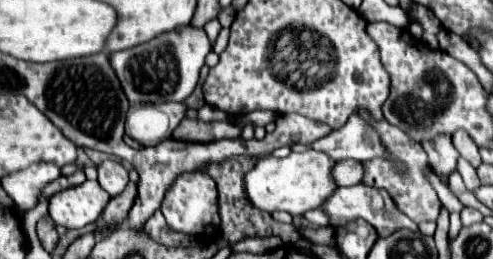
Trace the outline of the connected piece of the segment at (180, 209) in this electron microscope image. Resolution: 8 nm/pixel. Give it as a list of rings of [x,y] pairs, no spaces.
[[[184,172],[180,174],[172,186],[164,194],[164,204],[160,212],[166,218],[168,228],[176,232],[186,232],[196,236],[202,242],[210,242],[220,233],[220,218],[218,218],[218,191],[215,181],[204,172]]]

